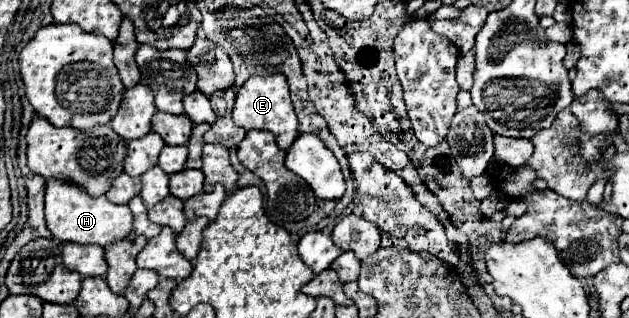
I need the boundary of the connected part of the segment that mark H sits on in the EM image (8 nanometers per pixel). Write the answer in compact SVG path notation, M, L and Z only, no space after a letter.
M49 180L45 192L45 222L55 238L61 242L73 244L99 244L109 246L127 238L133 228L133 216L127 206L119 206L109 202L105 196L91 198L83 188L75 184L67 184L63 180Z

